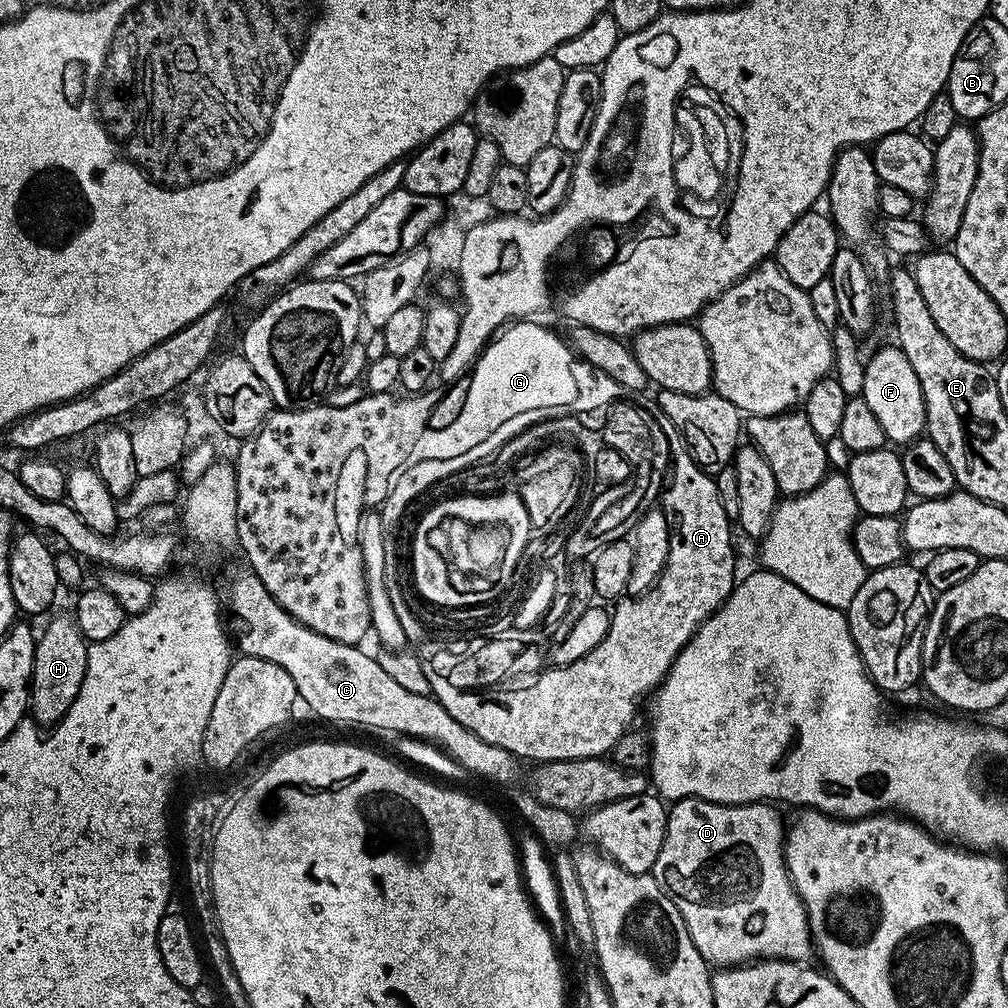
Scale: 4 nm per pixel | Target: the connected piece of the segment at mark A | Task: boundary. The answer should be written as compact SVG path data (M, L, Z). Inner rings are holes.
M652 402L647 405L647 410L656 419L660 433L664 435L670 467L674 472L674 482L666 485L668 493L665 491L660 498L669 525L669 554L652 588L640 596L617 599L614 604L616 609L613 607L610 612L612 621L610 630L606 630L606 638L602 638L602 642L598 642L598 646L594 646L586 658L551 667L548 676L536 684L536 688L529 688L526 692L497 693L496 696L460 696L460 692L440 692L435 696L446 710L450 710L450 718L458 718L466 730L478 734L478 738L494 746L502 746L502 750L512 753L521 761L577 760L611 753L624 733L633 727L632 719L644 695L646 700L649 694L655 693L660 687L674 658L678 658L678 654L690 643L702 622L706 622L706 618L721 608L737 583L736 552L732 549L733 525L726 510L722 510L722 498L718 498L715 479L696 465L674 422L662 414L659 406Z

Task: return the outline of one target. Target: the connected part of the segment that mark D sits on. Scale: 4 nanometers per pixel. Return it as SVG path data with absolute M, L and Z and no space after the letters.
M694 799L677 800L668 808L666 838L650 875L678 906L698 954L709 965L813 959L808 915L784 865L786 824L772 808L768 802L715 804Z

